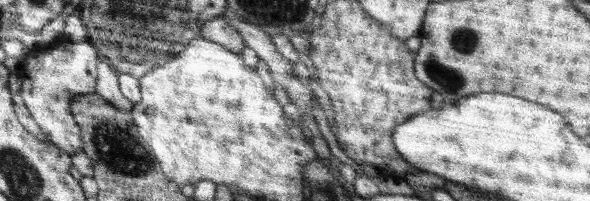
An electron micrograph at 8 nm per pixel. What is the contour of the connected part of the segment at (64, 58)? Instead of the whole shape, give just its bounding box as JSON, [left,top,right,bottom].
[20,39,100,154]

